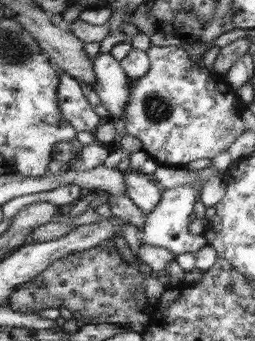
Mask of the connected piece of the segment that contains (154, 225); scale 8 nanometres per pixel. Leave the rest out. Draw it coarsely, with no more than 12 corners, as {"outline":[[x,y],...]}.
{"outline":[[203,185],[162,190],[139,238],[180,253],[207,241],[190,233]]}

